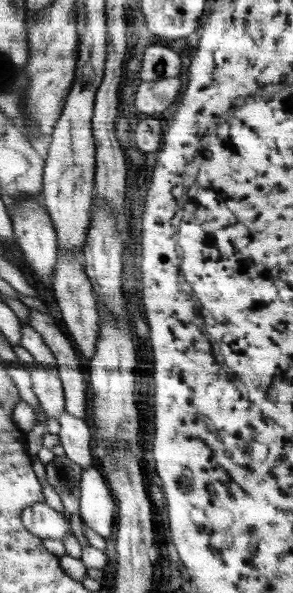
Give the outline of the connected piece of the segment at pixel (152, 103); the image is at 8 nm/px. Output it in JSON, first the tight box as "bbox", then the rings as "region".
{"bbox":[135,78,179,114],"region":[[[165,78],[159,82],[143,82],[135,94],[135,109],[145,114],[163,112],[179,96],[179,78]]]}

